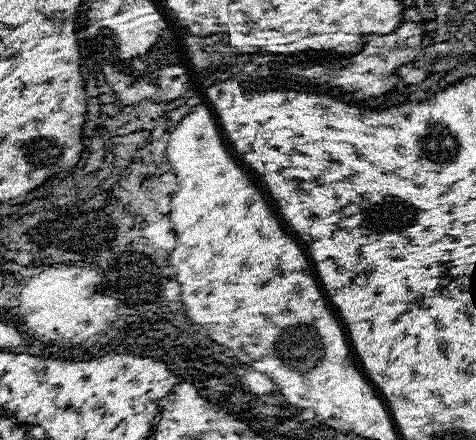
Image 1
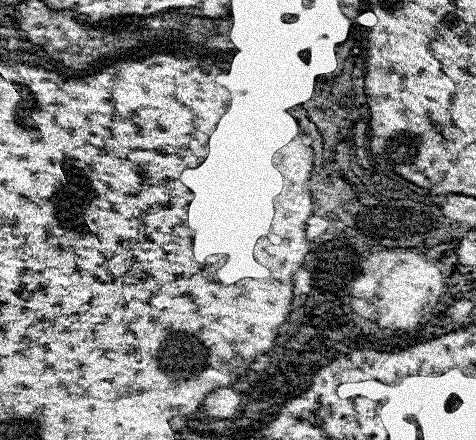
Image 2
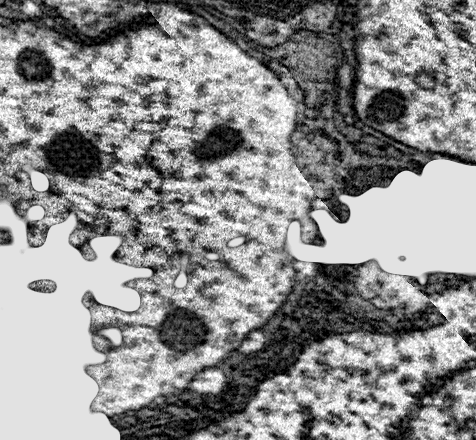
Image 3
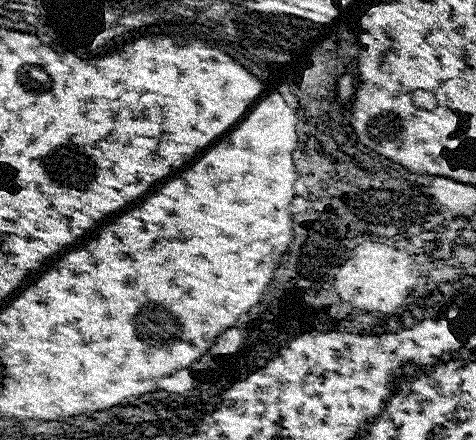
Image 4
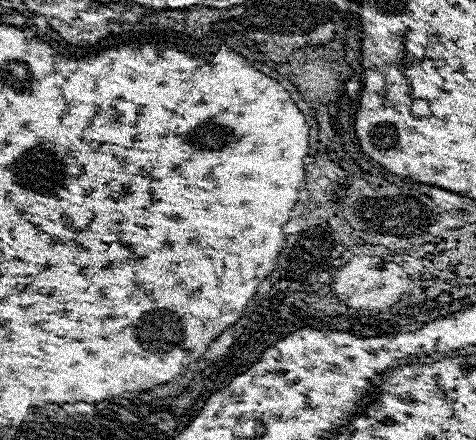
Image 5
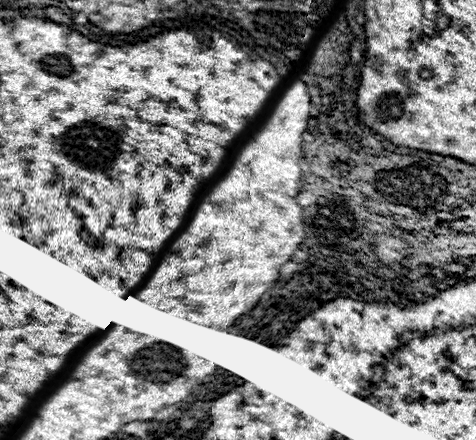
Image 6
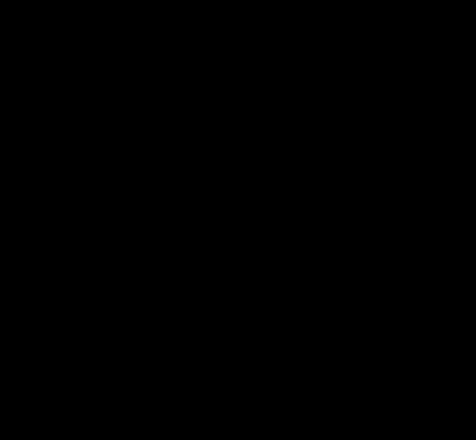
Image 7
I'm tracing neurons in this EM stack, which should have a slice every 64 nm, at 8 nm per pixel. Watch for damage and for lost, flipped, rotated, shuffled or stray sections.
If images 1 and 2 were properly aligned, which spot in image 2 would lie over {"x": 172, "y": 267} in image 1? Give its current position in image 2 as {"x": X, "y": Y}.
{"x": 301, "y": 255}

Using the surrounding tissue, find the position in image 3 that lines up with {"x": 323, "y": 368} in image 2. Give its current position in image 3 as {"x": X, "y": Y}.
{"x": 311, "y": 346}

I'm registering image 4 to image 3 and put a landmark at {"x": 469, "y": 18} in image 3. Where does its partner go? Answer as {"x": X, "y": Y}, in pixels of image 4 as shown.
{"x": 471, "y": 42}

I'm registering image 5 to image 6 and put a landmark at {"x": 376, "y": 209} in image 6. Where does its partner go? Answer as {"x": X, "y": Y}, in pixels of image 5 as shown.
{"x": 362, "y": 239}

